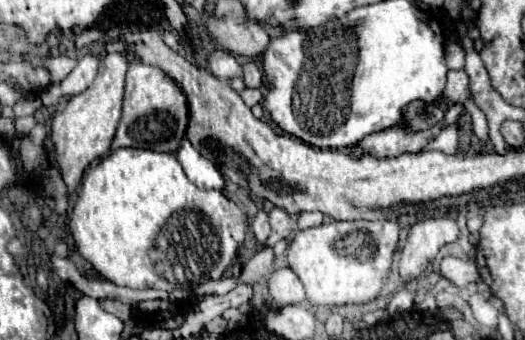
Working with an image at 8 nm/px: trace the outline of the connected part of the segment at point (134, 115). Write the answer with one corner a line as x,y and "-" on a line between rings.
133,61
125,79
125,95
123,95
123,115
119,127
115,131
111,149
119,147
141,147
151,151
167,151
175,153
181,139
185,137
189,123
189,109
183,91
171,81
159,67
143,65

